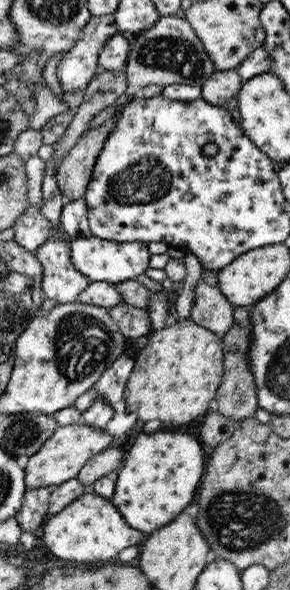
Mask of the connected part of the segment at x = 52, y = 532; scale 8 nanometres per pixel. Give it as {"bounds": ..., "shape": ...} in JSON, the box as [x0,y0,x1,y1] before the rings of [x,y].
{"bounds":[42,489,146,565],"shape":[[[88,489],[59,514],[45,521],[42,539],[54,556],[78,565],[90,565],[115,561],[120,551],[140,544],[146,536],[142,530],[132,529],[124,521],[109,498]]]}

